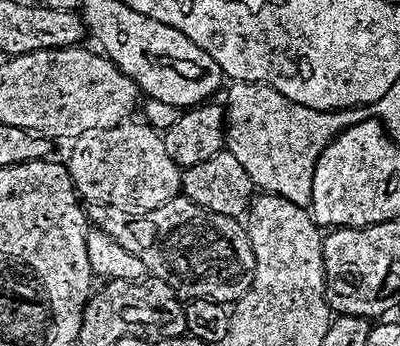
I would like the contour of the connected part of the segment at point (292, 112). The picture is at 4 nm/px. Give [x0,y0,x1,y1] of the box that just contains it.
[225,82,348,208]

